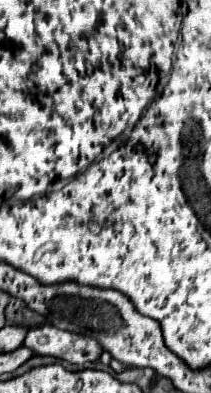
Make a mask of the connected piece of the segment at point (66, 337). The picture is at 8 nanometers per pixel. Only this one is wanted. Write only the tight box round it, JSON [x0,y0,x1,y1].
[24,325,102,365]

